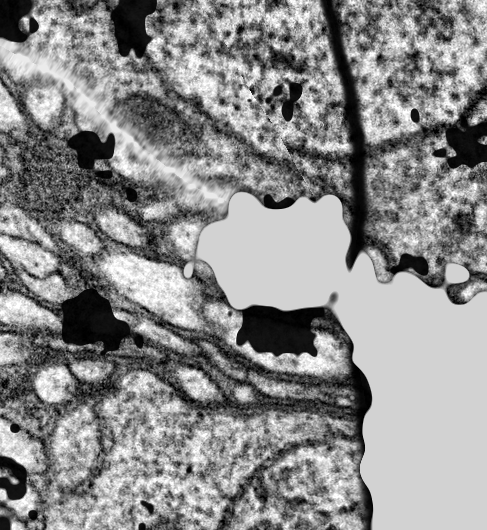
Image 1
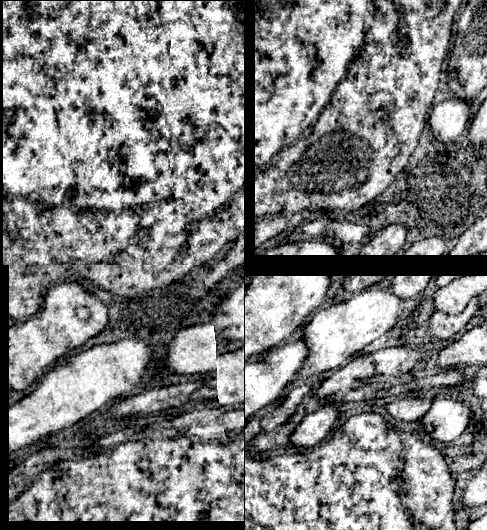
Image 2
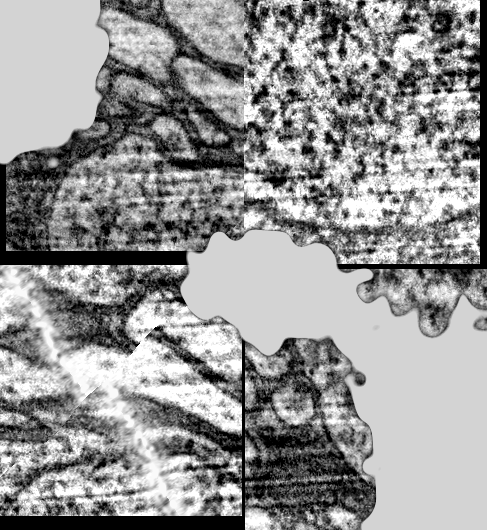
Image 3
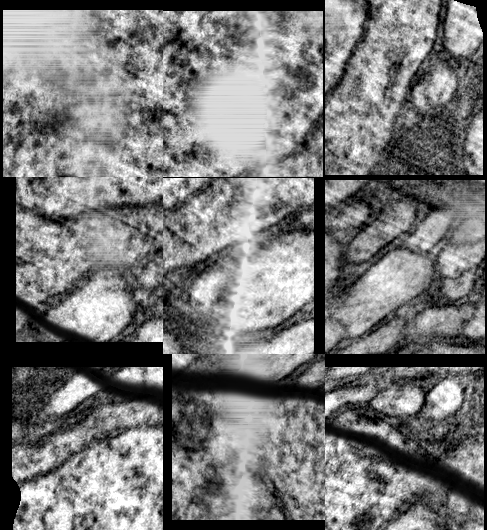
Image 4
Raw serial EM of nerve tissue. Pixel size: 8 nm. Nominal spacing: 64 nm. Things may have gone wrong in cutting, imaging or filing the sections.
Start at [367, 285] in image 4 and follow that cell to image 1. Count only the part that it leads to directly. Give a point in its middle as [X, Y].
[165, 290]

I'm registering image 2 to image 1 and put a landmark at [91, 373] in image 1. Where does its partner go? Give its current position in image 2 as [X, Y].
[408, 414]

